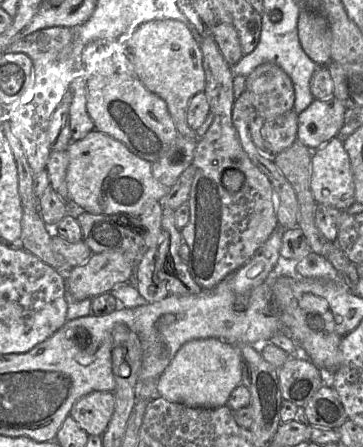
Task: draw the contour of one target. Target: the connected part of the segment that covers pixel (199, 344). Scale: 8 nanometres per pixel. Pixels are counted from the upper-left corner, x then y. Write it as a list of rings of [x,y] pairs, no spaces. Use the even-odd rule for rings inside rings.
[[[218,338],[194,339],[186,342],[177,351],[156,382],[157,395],[174,403],[189,407],[218,408],[227,405],[232,391],[242,381],[242,359],[235,344]]]

